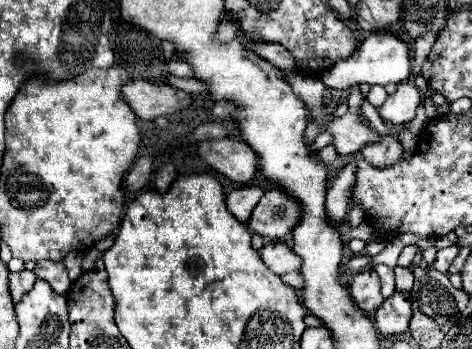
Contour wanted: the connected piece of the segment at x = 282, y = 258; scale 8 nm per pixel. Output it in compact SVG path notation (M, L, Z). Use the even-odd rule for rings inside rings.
M270 241L260 249L262 261L266 263L268 269L272 269L276 275L300 271L300 257L292 253L292 249L286 247L286 243L280 241Z

